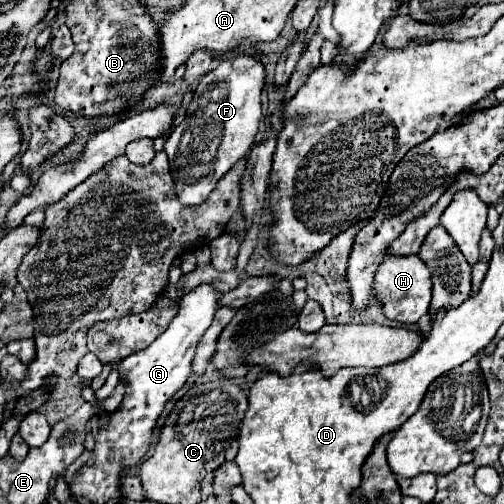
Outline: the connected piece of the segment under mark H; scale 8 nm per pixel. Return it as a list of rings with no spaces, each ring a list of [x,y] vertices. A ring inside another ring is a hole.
[[[387,256],[375,272],[373,290],[375,290],[375,298],[381,304],[383,314],[389,320],[401,324],[417,324],[419,318],[429,310],[431,272],[419,256]]]

